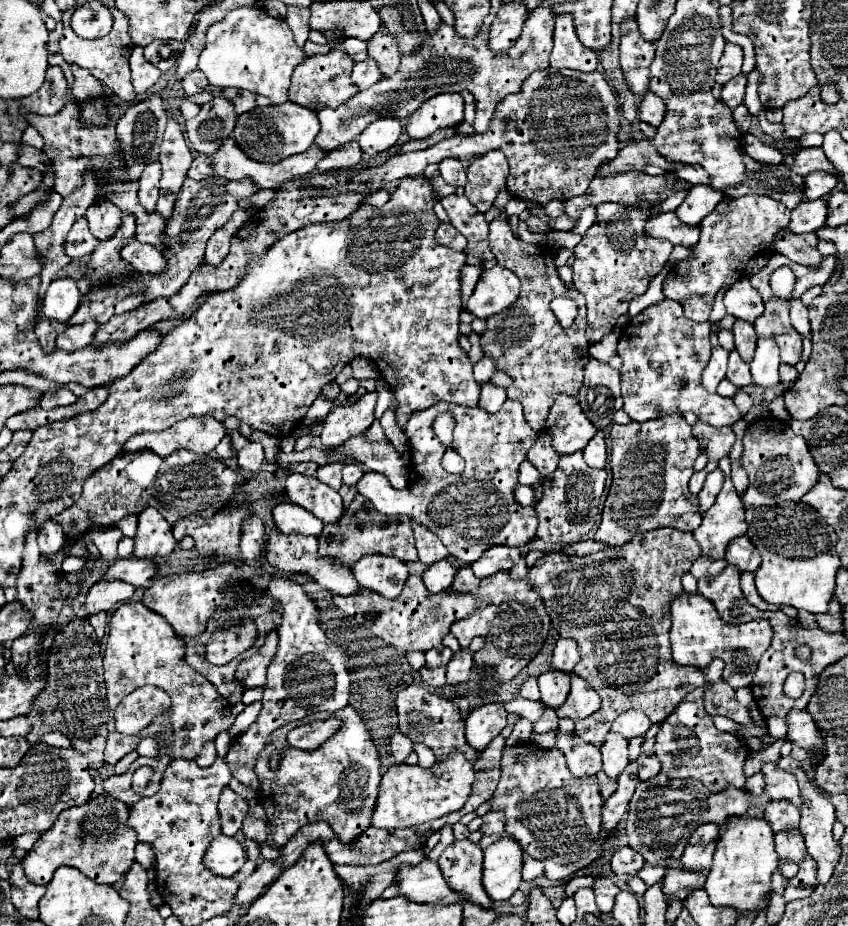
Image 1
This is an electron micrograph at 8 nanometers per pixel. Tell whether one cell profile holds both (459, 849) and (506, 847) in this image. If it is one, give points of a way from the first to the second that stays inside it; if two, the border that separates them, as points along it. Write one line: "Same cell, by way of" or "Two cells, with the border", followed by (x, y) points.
Two cells, with the border (483, 851), (482, 884), (484, 885), (484, 890), (486, 890), (488, 896), (492, 898), (492, 900), (495, 902)

